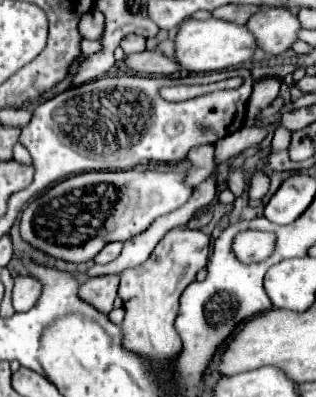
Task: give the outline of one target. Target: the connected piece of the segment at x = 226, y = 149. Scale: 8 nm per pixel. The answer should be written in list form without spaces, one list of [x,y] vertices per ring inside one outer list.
[[[272,125],[266,127],[266,129],[248,129],[248,127],[242,127],[240,131],[222,137],[216,143],[216,165],[220,161],[228,161],[230,157],[236,157],[246,147],[250,147],[254,143],[260,143],[270,131],[274,131]]]

